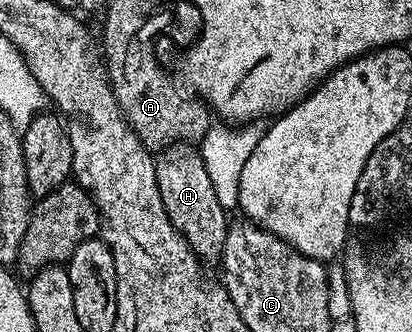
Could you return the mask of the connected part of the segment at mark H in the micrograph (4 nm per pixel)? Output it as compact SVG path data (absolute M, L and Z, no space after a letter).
M191 144L169 146L155 158L155 171L157 172L157 188L161 192L161 204L165 204L165 212L169 216L173 228L177 232L181 232L181 236L191 245L193 252L200 260L207 264L218 263L223 253L229 219L227 219L226 212L223 211L224 199L218 198L213 190L213 183L209 180L203 155Z

